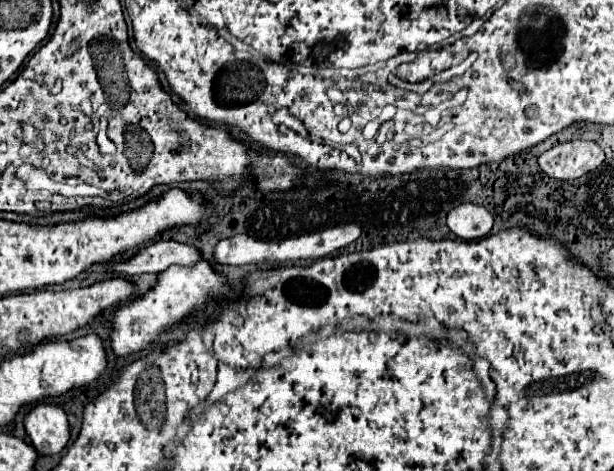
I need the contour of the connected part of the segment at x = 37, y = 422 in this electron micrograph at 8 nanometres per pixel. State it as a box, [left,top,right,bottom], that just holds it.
[23,404,69,454]

